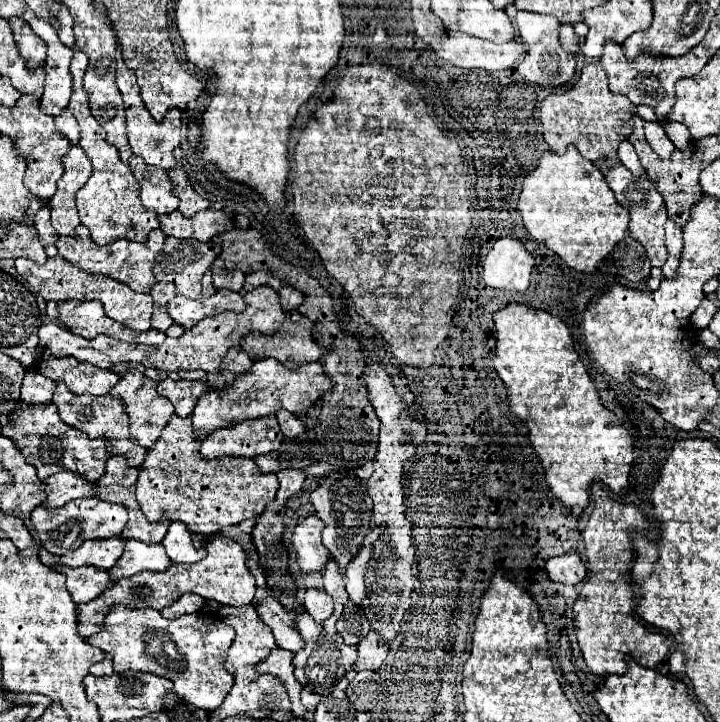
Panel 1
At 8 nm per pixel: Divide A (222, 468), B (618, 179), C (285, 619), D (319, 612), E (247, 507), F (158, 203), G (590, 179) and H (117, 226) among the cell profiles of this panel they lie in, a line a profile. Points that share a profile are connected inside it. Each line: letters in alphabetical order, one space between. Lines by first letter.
A E
B
C
D
F
G
H

